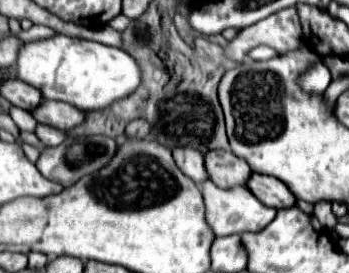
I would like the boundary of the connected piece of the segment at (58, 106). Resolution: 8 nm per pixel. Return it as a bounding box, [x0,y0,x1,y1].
[31,99,85,131]

